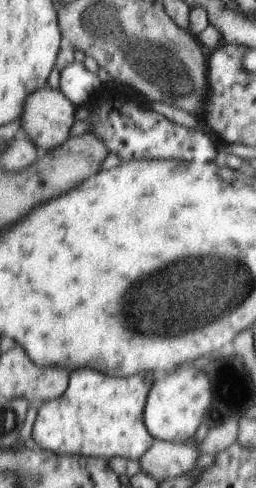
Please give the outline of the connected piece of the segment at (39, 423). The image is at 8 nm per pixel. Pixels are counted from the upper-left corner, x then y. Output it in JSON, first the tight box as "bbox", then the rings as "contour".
{"bbox":[31,368,153,462],"contour":[[[91,368],[71,371],[70,388],[65,395],[38,403],[31,438],[39,448],[53,454],[85,455],[103,462],[115,456],[138,460],[153,444],[144,423],[144,408],[151,384],[151,372],[115,377]]]}

